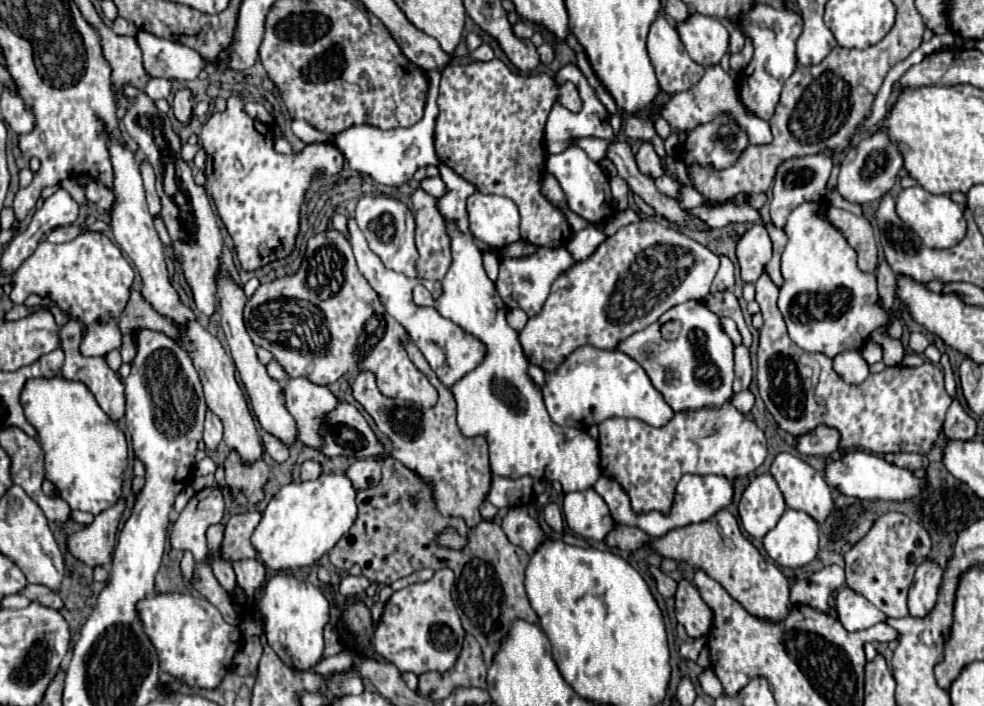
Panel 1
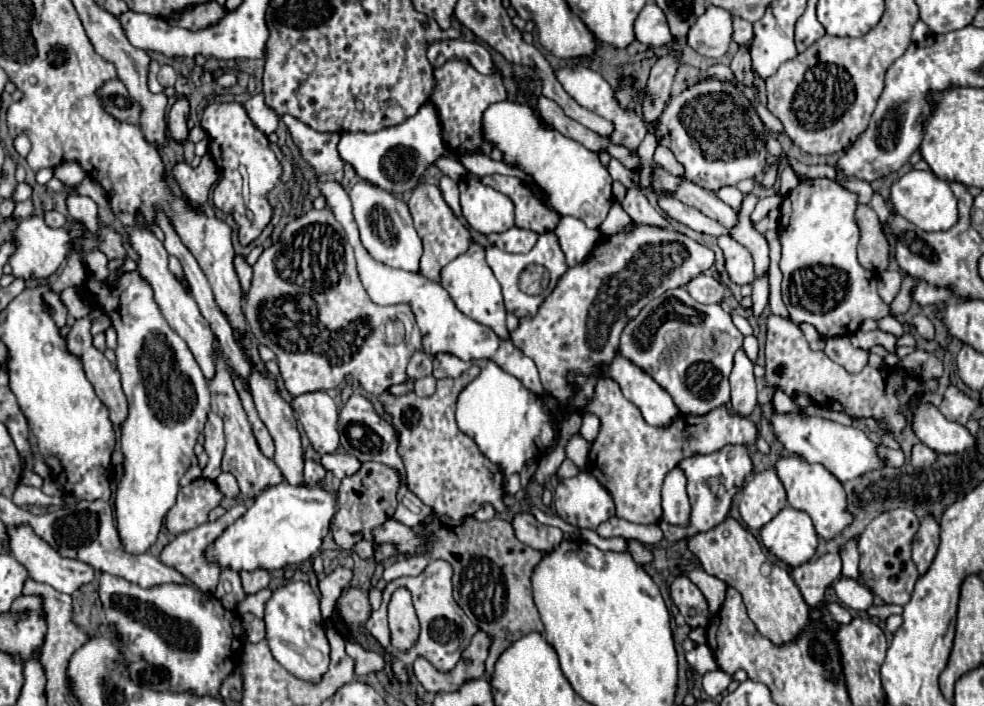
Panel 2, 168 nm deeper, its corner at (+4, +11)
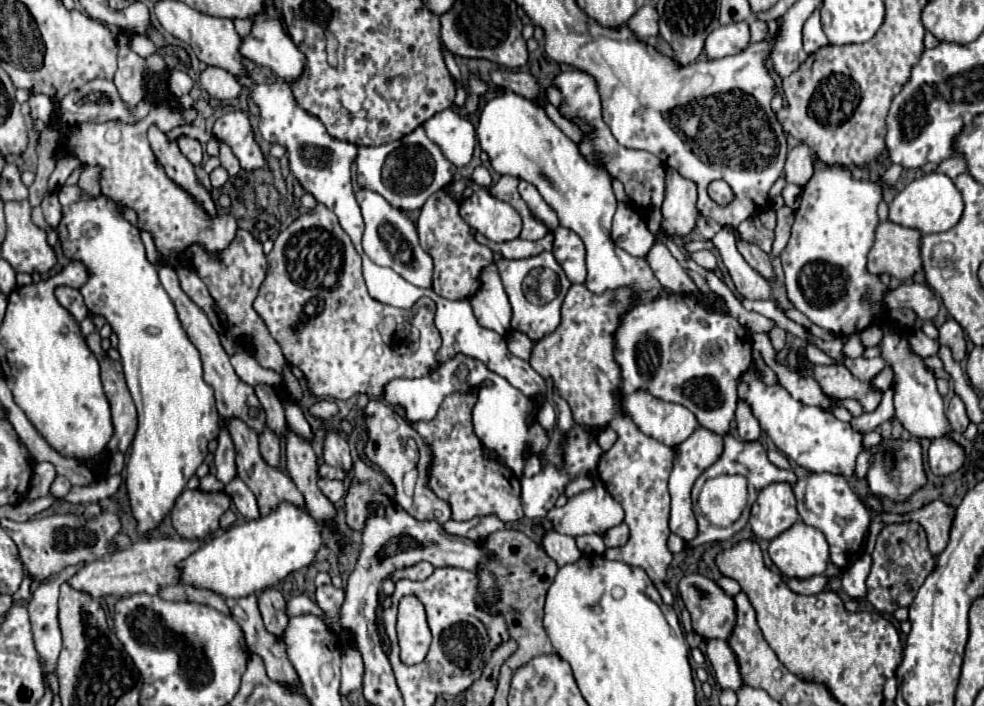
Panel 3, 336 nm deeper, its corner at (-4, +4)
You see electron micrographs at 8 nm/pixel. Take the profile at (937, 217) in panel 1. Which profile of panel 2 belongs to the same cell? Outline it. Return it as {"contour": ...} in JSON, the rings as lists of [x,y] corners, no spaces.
{"contour":[[[910,170],[908,174],[904,174],[896,184],[892,184],[890,202],[900,216],[904,216],[906,220],[910,220],[920,230],[926,230],[926,232],[948,230],[958,222],[956,196],[952,194],[948,182],[934,176],[934,172],[930,170]]]}

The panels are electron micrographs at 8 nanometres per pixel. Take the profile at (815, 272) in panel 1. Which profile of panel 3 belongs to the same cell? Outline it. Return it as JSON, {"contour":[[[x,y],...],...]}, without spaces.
{"contour":[[[816,161],[816,163],[814,163],[814,175],[812,175],[812,179],[808,181],[808,185],[806,185],[804,191],[802,191],[802,203],[800,203],[800,207],[794,211],[796,221],[794,221],[794,225],[792,225],[792,237],[790,237],[786,249],[784,249],[782,255],[780,255],[784,273],[786,273],[786,293],[788,293],[790,303],[794,305],[794,309],[798,309],[798,311],[804,313],[814,325],[818,325],[818,327],[830,331],[830,333],[836,335],[836,337],[848,337],[848,335],[854,335],[854,333],[864,331],[866,327],[872,325],[872,321],[874,321],[874,319],[880,315],[880,311],[882,311],[882,303],[884,303],[884,295],[886,295],[888,287],[884,287],[884,283],[882,283],[876,275],[870,275],[868,269],[866,269],[866,255],[868,255],[868,251],[870,251],[870,247],[872,247],[872,243],[874,243],[874,229],[876,229],[876,225],[878,225],[876,207],[878,207],[880,201],[882,201],[882,189],[880,189],[876,183],[872,183],[872,181],[856,181],[856,179],[852,179],[850,171],[842,169],[840,165],[828,167],[828,165],[824,165],[822,161]]]}

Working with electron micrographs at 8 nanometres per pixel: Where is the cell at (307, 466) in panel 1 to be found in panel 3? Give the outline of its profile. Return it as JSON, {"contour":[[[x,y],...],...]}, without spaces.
{"contour":[[[318,479],[318,487],[320,491],[332,501],[336,503],[338,499],[342,499],[344,495],[344,487],[342,487],[342,481],[332,481],[332,479]]]}

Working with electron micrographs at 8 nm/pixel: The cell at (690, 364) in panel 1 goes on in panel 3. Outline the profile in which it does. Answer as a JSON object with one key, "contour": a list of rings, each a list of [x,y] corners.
{"contour":[[[666,293],[654,301],[640,303],[634,311],[630,311],[630,315],[626,315],[626,319],[622,319],[622,327],[618,327],[616,331],[614,353],[618,365],[622,367],[624,395],[636,389],[648,389],[652,395],[664,401],[684,405],[688,411],[696,415],[700,427],[714,431],[718,435],[728,433],[738,403],[740,377],[752,365],[750,337],[732,315],[710,311],[690,295]]]}

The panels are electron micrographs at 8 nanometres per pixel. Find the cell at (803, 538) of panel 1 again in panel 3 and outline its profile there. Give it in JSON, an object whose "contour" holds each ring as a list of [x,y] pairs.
{"contour":[[[800,519],[768,545],[768,555],[782,575],[806,579],[822,575],[828,563],[828,543],[822,531]]]}

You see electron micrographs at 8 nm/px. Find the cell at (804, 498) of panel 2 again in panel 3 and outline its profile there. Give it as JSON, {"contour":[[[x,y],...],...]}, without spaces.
{"contour":[[[810,473],[808,477],[798,479],[792,489],[798,499],[800,519],[826,535],[826,541],[830,545],[830,559],[838,569],[848,569],[850,563],[854,563],[860,555],[864,533],[872,521],[864,501],[850,489],[848,481],[842,475],[834,473]]]}

